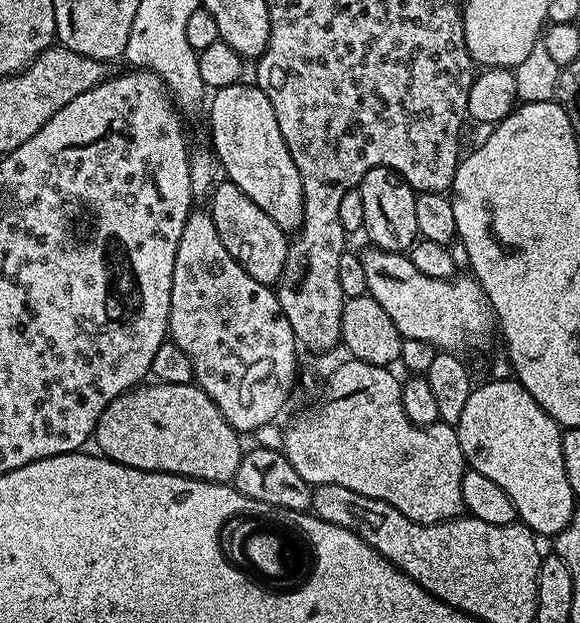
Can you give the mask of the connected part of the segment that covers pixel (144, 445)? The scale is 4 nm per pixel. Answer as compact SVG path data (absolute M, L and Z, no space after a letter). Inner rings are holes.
M196 382L192 384L152 383L129 389L105 407L97 423L96 451L106 460L114 460L135 470L170 472L192 480L229 484L239 470L239 462L243 455L242 437L230 426L227 418L223 418L219 406L215 406L215 402L207 398L205 391Z

